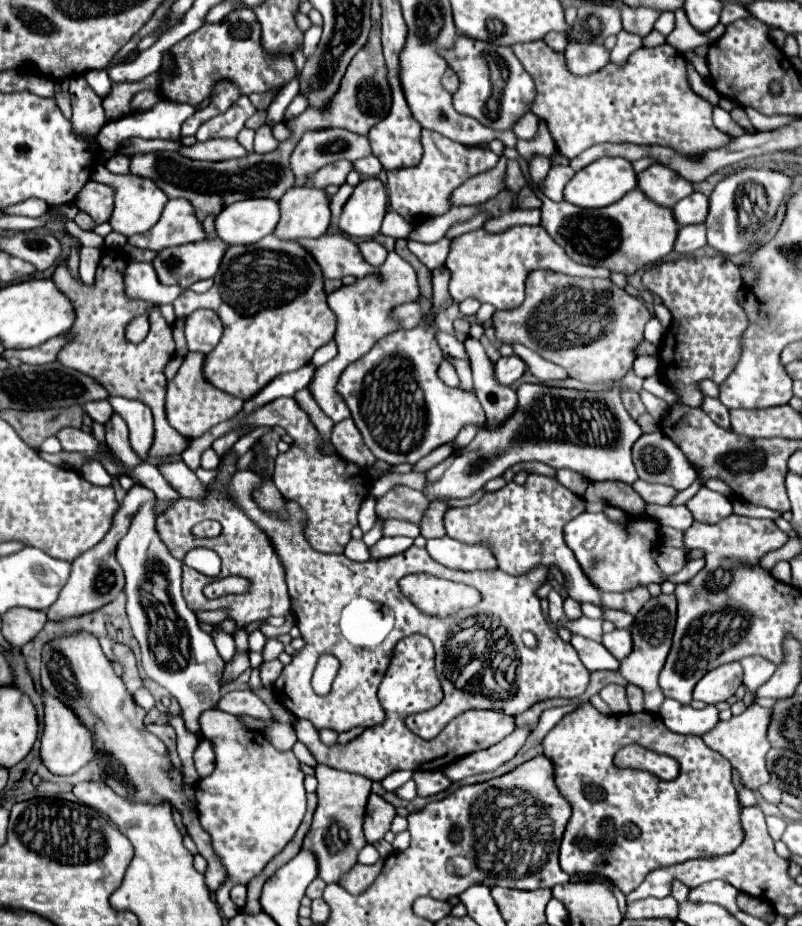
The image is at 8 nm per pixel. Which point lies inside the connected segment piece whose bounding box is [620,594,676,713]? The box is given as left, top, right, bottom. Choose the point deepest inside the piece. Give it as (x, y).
(652, 630)

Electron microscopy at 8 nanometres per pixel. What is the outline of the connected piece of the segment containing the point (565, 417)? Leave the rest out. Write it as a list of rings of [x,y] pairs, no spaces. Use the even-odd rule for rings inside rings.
[[[520,384],[518,388],[518,412],[502,424],[502,428],[488,430],[480,428],[476,438],[462,450],[454,452],[444,462],[436,464],[432,470],[428,470],[428,488],[426,498],[468,498],[478,488],[482,488],[488,480],[502,476],[506,468],[518,462],[528,460],[540,460],[546,462],[552,468],[570,468],[582,474],[590,482],[604,482],[604,480],[616,480],[616,482],[634,482],[638,480],[638,474],[632,464],[632,444],[642,436],[642,430],[636,420],[630,418],[630,414],[624,410],[618,388],[612,388],[608,392],[578,392],[578,390],[566,390],[566,388],[548,388],[542,384]]]

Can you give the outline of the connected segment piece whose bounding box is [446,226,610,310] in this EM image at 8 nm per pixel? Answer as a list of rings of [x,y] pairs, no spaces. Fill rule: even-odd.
[[[512,226],[502,234],[488,234],[484,230],[462,234],[452,240],[446,266],[452,272],[450,294],[456,302],[476,298],[480,302],[492,304],[496,310],[512,310],[524,302],[524,280],[530,270],[552,270],[586,278],[610,278],[606,268],[574,264],[574,260],[570,260],[540,226]]]

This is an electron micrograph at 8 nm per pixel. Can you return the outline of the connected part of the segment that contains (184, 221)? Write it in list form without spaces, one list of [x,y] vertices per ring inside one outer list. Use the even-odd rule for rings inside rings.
[[[178,198],[178,200],[168,200],[160,220],[148,232],[134,234],[128,240],[136,248],[158,252],[162,248],[198,242],[204,238],[206,234],[194,214],[194,208],[190,206],[190,202]]]

